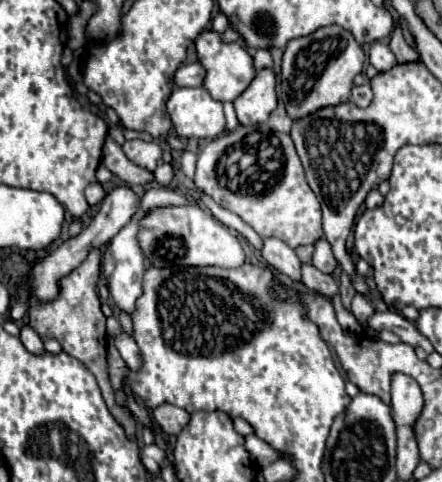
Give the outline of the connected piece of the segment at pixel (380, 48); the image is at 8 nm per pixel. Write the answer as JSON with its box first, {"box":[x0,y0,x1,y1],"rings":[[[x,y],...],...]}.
{"box":[370,42,396,72],"rings":[[[374,42],[370,48],[370,64],[378,70],[378,72],[388,72],[392,66],[396,66],[396,56],[392,54],[392,50],[382,44],[382,42]]]}

